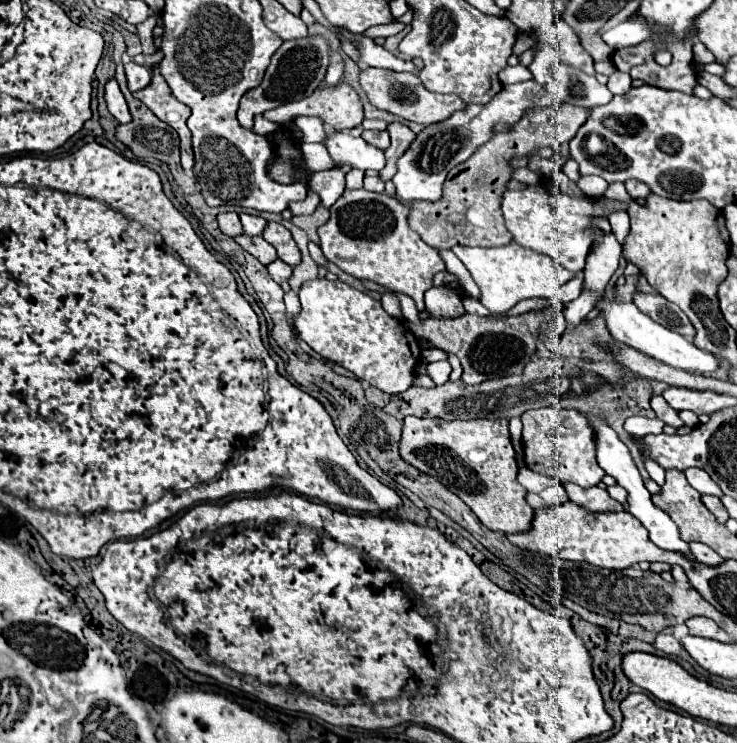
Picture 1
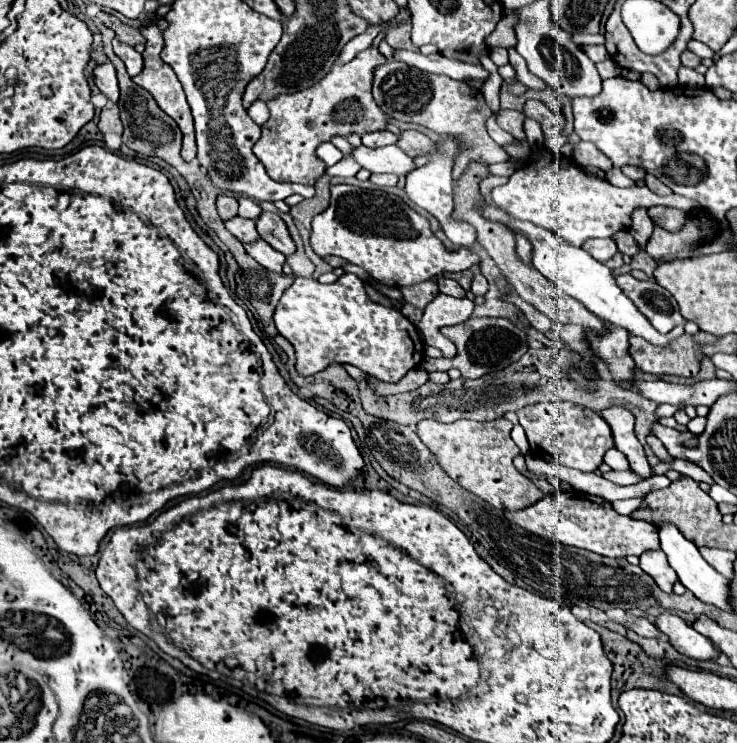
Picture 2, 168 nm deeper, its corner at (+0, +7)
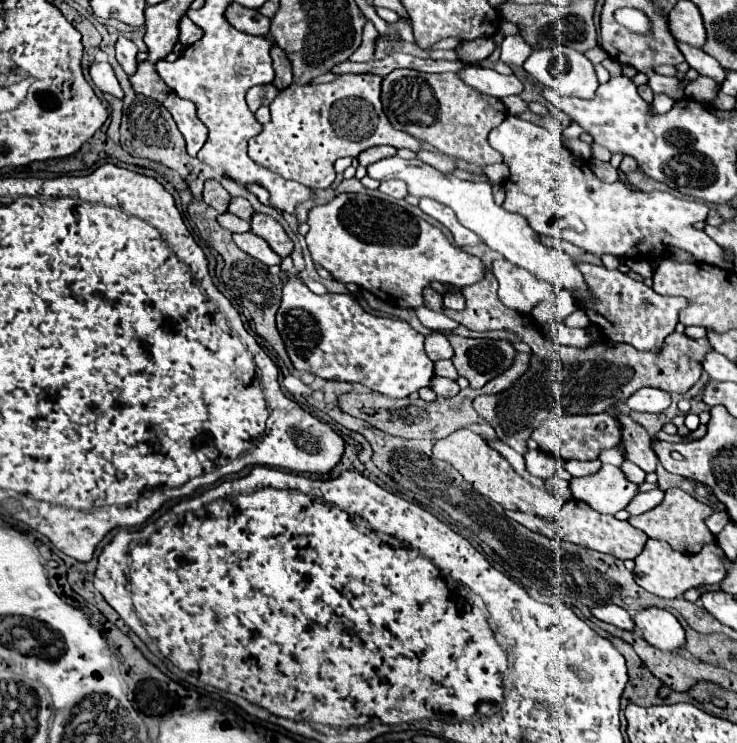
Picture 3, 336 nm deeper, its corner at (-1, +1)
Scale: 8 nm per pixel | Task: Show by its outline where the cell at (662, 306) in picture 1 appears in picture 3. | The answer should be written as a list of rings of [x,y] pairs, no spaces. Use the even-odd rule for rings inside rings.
[[[577,262],[591,296],[595,302],[579,300],[579,294],[573,294],[579,308],[589,316],[591,324],[603,332],[611,342],[625,342],[637,350],[659,350],[663,340],[675,332],[679,310],[685,308],[687,300],[677,296],[659,296],[653,288],[645,286],[641,280],[633,280],[619,270],[607,270],[603,266],[593,266],[587,262]]]

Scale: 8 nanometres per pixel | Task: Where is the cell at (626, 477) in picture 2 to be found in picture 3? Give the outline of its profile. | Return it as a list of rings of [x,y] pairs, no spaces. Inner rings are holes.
[[[603,464],[593,476],[573,478],[569,482],[575,500],[587,502],[601,514],[617,514],[637,494],[637,484],[629,482],[617,466]]]

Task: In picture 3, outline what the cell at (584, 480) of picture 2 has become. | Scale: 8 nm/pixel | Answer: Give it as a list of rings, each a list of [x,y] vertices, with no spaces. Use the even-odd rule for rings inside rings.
[[[653,488],[647,492],[639,492],[625,510],[629,510],[631,514],[643,514],[645,510],[653,510],[655,504],[661,504],[661,502],[663,502],[663,492],[659,488]]]

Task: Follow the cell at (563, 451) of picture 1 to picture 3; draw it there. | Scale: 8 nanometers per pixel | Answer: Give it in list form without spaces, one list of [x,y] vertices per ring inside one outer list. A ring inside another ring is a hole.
[[[607,412],[595,416],[561,416],[551,418],[539,426],[533,436],[539,442],[541,450],[553,454],[559,462],[563,460],[595,460],[601,450],[611,448],[621,442],[621,424]]]

